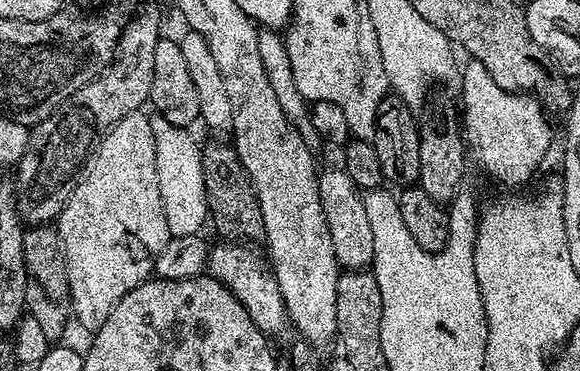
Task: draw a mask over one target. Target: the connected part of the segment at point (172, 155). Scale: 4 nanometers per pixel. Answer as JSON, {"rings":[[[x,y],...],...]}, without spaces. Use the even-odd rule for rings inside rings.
{"rings":[[[157,111],[150,113],[149,126],[153,126],[157,186],[161,190],[165,226],[169,226],[172,236],[202,233],[203,223],[208,223],[209,213],[205,194],[205,174],[201,174],[203,149],[200,141],[195,141],[187,128],[173,126],[173,122],[165,122],[165,118],[161,118]]]}

